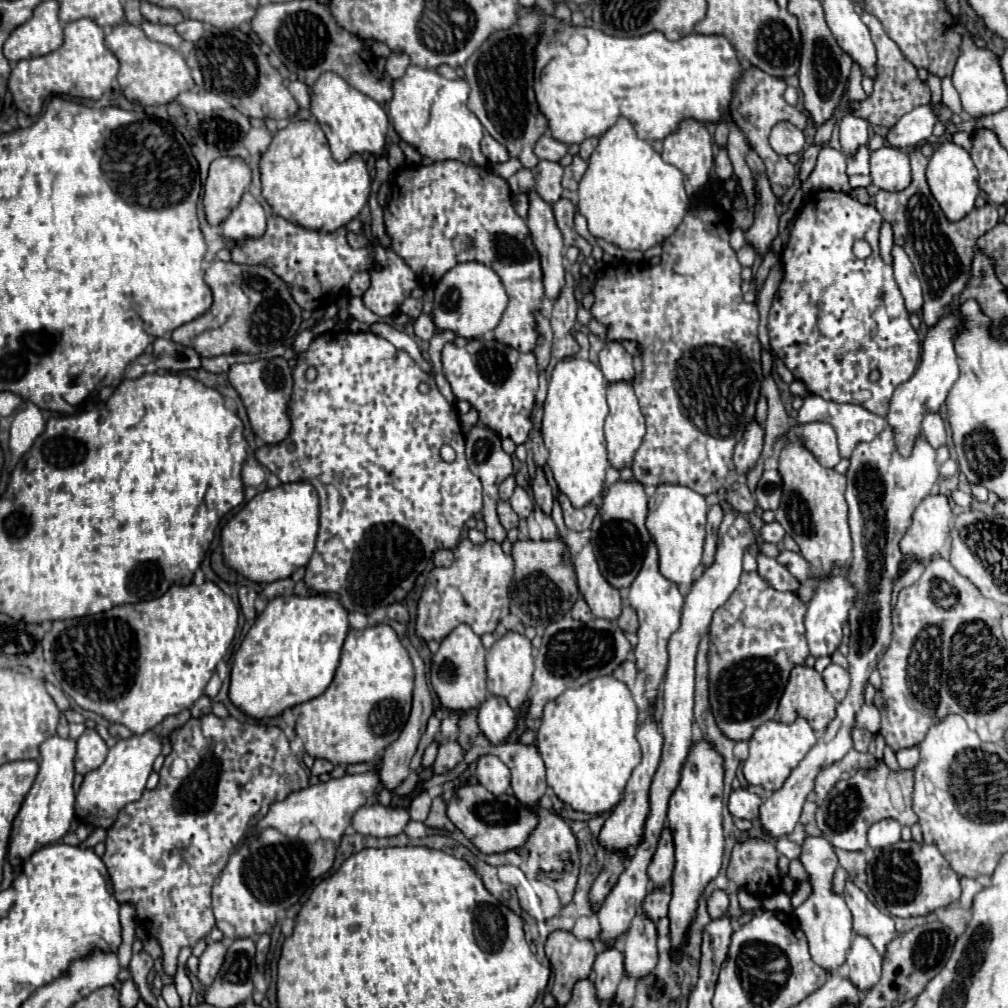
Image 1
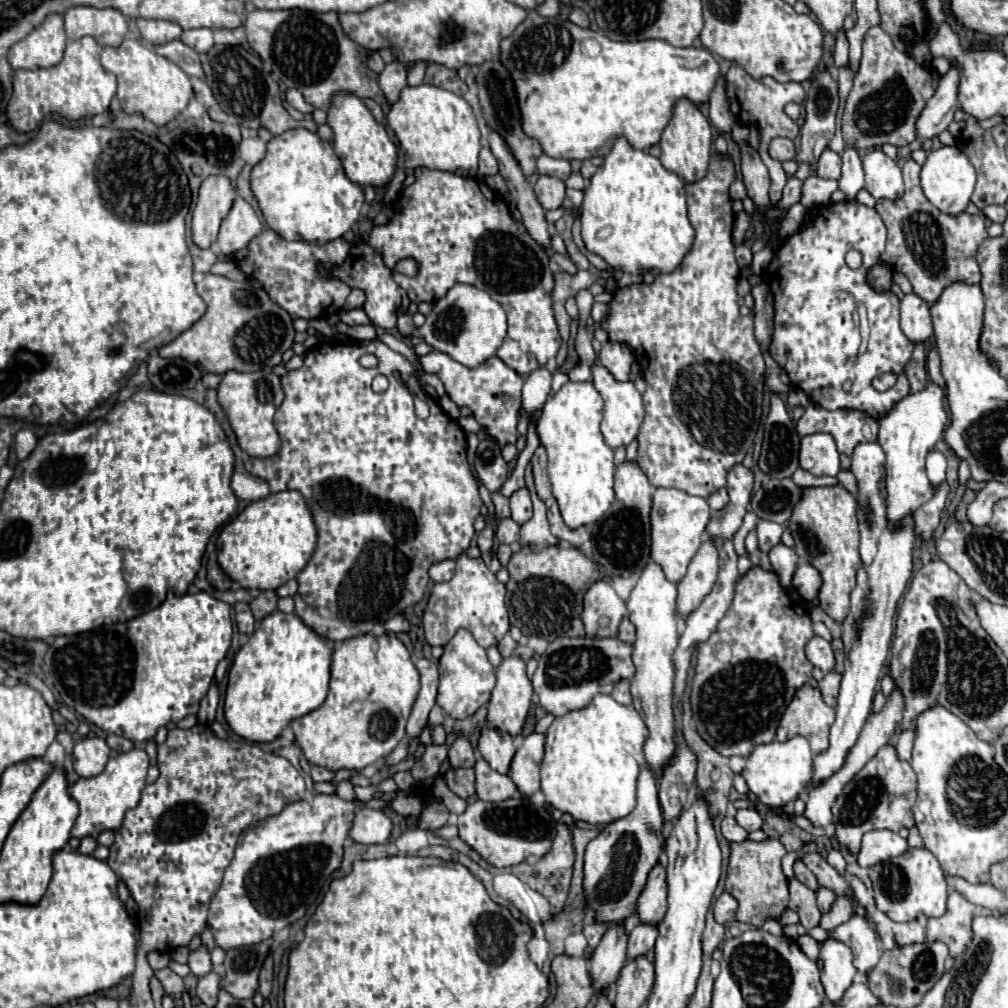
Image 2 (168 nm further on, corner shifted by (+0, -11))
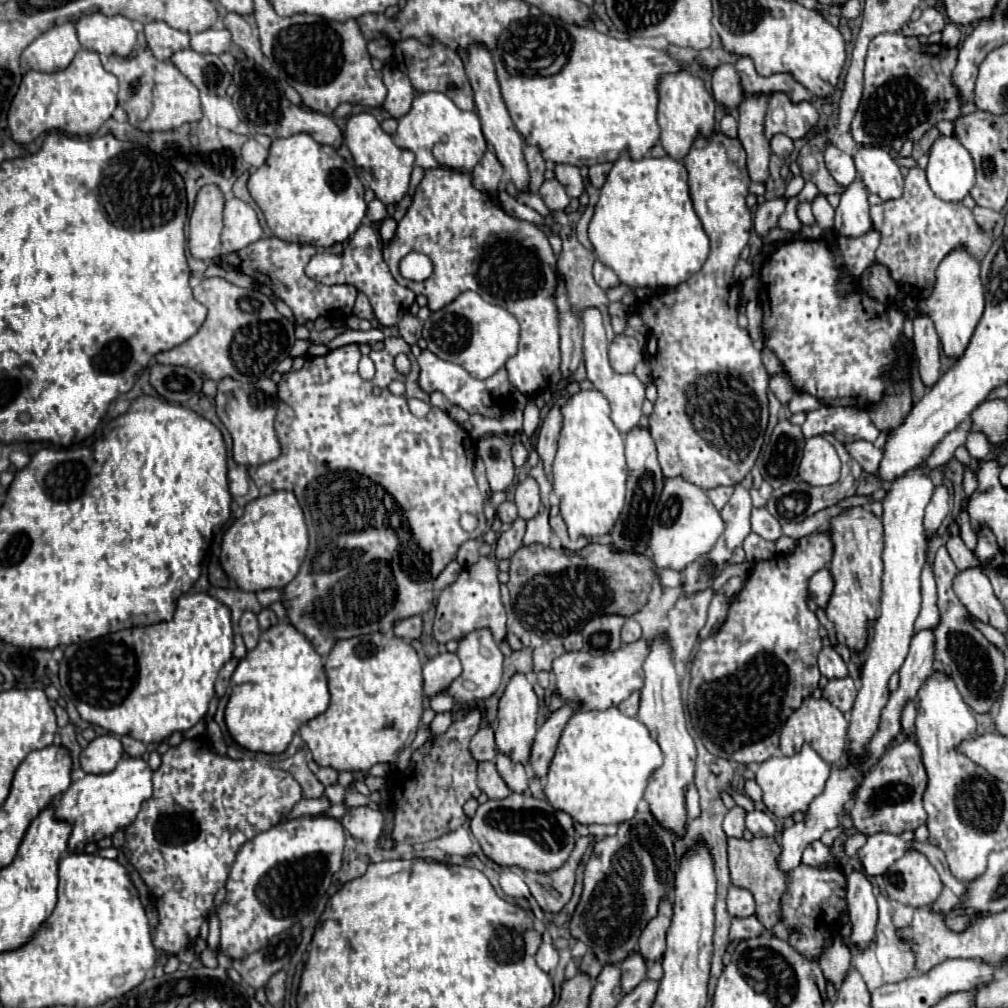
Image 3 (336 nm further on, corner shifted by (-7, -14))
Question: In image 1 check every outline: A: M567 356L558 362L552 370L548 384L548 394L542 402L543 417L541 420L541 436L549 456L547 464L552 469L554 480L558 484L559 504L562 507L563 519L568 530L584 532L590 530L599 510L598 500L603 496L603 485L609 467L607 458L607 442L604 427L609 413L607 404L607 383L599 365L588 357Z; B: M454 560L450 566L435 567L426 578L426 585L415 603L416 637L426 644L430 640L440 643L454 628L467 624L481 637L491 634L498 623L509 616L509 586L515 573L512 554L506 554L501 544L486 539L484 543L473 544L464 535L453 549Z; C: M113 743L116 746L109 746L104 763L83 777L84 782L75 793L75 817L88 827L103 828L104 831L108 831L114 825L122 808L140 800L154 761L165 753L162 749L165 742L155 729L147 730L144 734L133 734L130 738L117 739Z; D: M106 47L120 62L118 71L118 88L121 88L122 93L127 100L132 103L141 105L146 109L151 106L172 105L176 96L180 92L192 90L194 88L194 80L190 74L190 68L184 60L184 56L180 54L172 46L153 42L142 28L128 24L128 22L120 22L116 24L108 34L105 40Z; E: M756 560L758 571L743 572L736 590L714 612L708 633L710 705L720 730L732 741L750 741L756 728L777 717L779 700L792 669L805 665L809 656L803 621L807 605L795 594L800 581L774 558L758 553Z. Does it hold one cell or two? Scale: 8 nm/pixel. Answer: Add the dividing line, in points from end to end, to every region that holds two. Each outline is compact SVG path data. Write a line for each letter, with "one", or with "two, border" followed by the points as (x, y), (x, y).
A: two, border (559, 493), (563, 493), (575, 507), (582, 507), (592, 500), (597, 502)
B: one
C: one
D: one
E: two, border (756, 573), (775, 589), (794, 592)

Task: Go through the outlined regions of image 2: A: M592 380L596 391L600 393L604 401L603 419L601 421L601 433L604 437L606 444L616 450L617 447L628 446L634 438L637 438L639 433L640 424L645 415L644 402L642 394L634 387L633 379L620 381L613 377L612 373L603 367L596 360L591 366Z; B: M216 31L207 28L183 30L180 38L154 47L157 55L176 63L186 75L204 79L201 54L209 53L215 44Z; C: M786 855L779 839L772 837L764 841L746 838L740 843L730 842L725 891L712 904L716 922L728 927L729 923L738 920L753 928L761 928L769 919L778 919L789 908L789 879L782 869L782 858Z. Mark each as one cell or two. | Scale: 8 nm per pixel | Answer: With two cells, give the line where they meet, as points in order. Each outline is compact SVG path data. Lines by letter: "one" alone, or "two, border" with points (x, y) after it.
A: one
B: two, border (178, 38), (189, 46), (200, 54)
C: two, border (725, 890), (737, 901), (735, 919)

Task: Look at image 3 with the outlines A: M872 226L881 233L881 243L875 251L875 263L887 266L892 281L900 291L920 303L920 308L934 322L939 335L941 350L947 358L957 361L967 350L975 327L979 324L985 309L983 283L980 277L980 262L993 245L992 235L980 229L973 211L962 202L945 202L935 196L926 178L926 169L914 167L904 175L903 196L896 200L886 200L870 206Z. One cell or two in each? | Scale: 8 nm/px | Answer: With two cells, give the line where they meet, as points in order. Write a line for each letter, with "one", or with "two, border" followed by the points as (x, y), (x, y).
A: two, border (979, 263), (962, 247), (956, 247), (938, 264), (934, 285), (928, 296), (919, 302)

